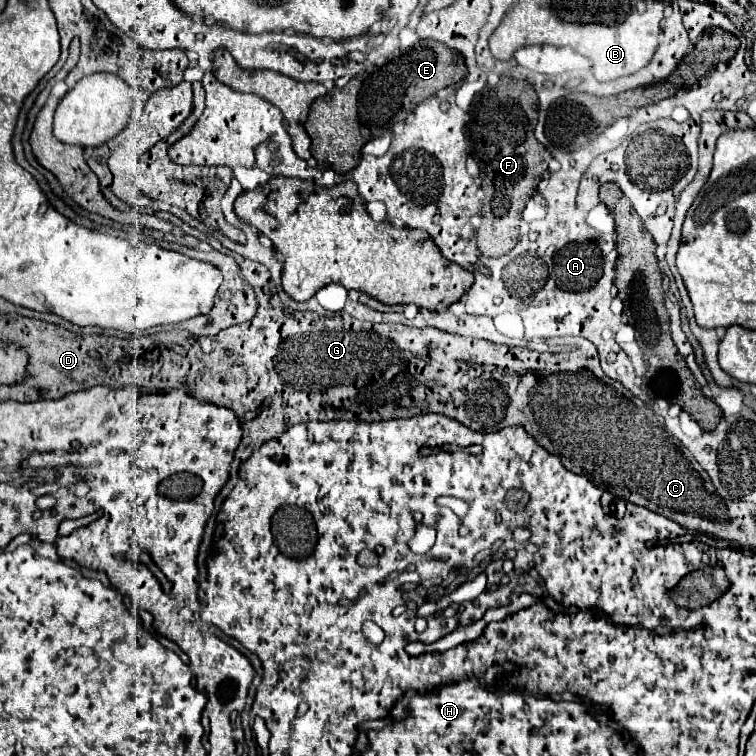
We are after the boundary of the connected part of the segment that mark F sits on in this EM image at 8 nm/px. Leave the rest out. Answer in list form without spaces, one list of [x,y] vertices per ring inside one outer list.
[[[501,76],[497,86],[475,96],[467,112],[469,150],[479,162],[481,188],[485,192],[481,206],[483,222],[477,230],[477,246],[483,256],[503,256],[519,242],[521,212],[547,172],[551,154],[533,134],[537,124],[537,110],[531,108],[533,102],[535,90],[529,82]]]

